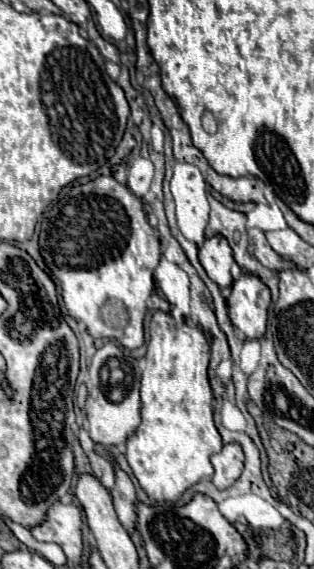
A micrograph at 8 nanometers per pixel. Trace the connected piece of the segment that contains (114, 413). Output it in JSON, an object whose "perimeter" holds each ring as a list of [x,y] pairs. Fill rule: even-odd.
{"perimeter":[[[101,349],[97,351],[97,355],[93,357],[91,365],[89,365],[89,377],[87,377],[87,401],[85,401],[85,411],[87,411],[87,419],[89,419],[89,435],[95,443],[101,443],[101,445],[119,445],[127,439],[127,435],[131,435],[139,421],[141,421],[141,399],[140,399],[140,383],[139,389],[131,389],[129,395],[125,395],[125,399],[121,401],[111,401],[107,399],[105,391],[101,389],[101,383],[99,383],[99,367],[103,365],[105,357],[101,357]]]}

